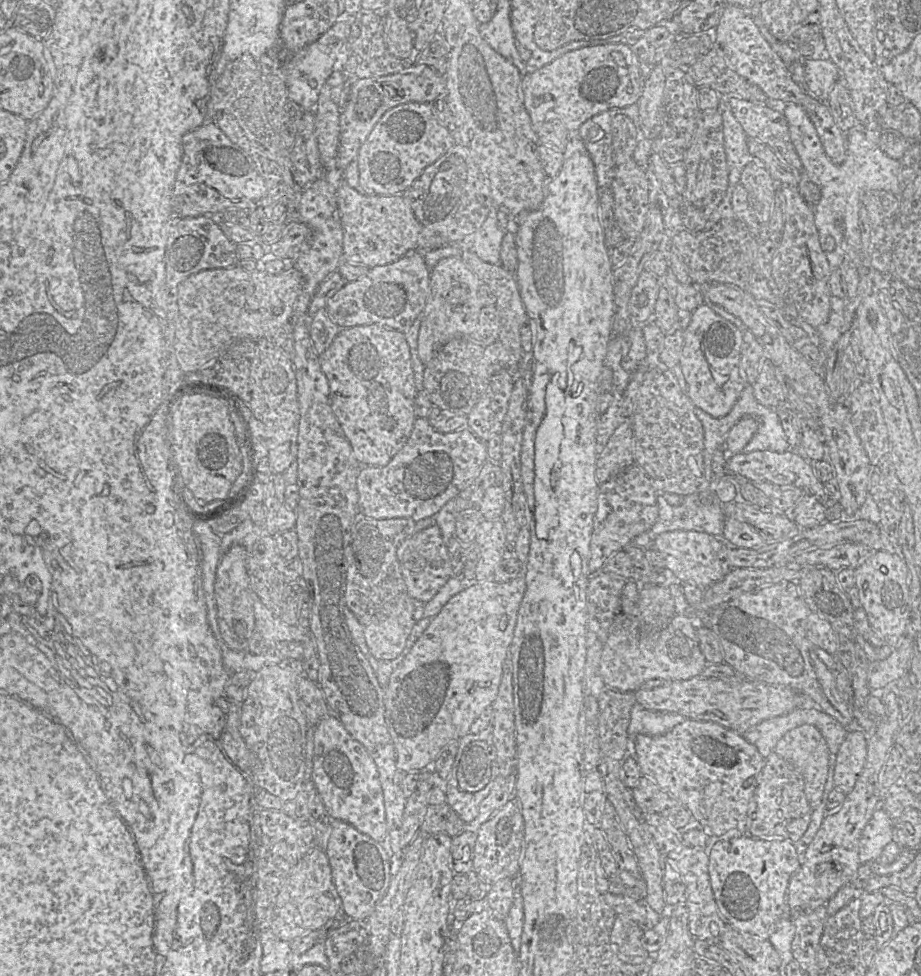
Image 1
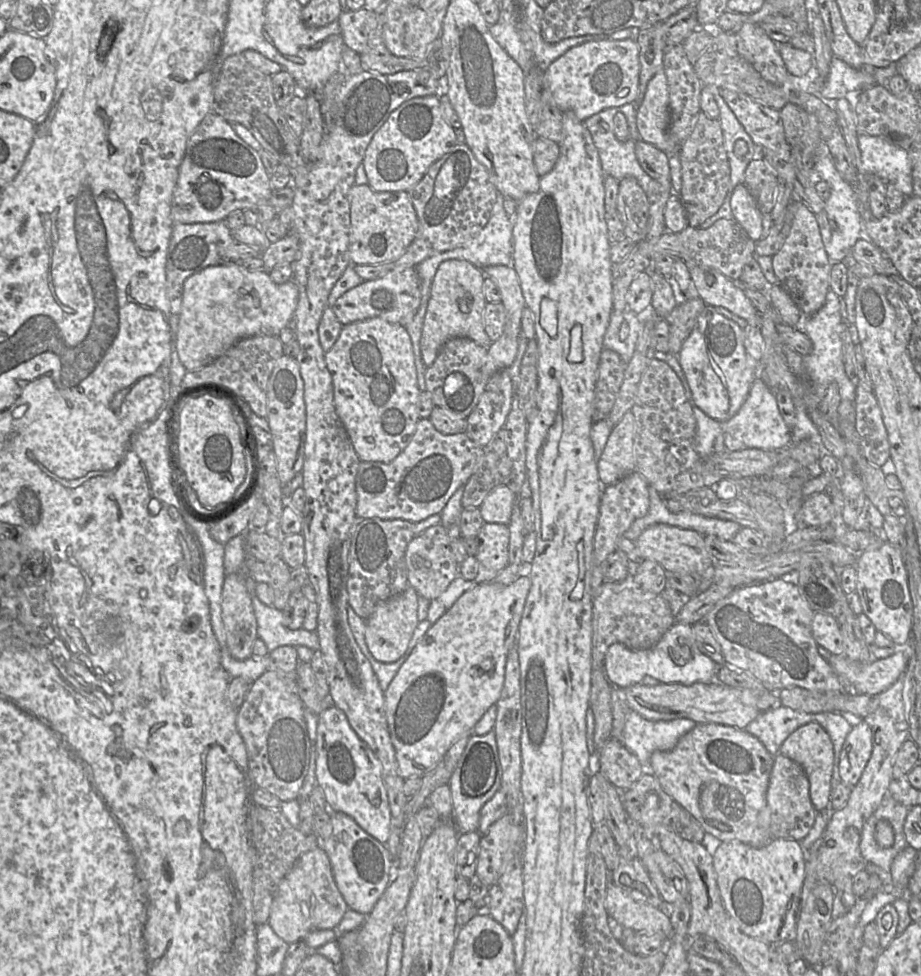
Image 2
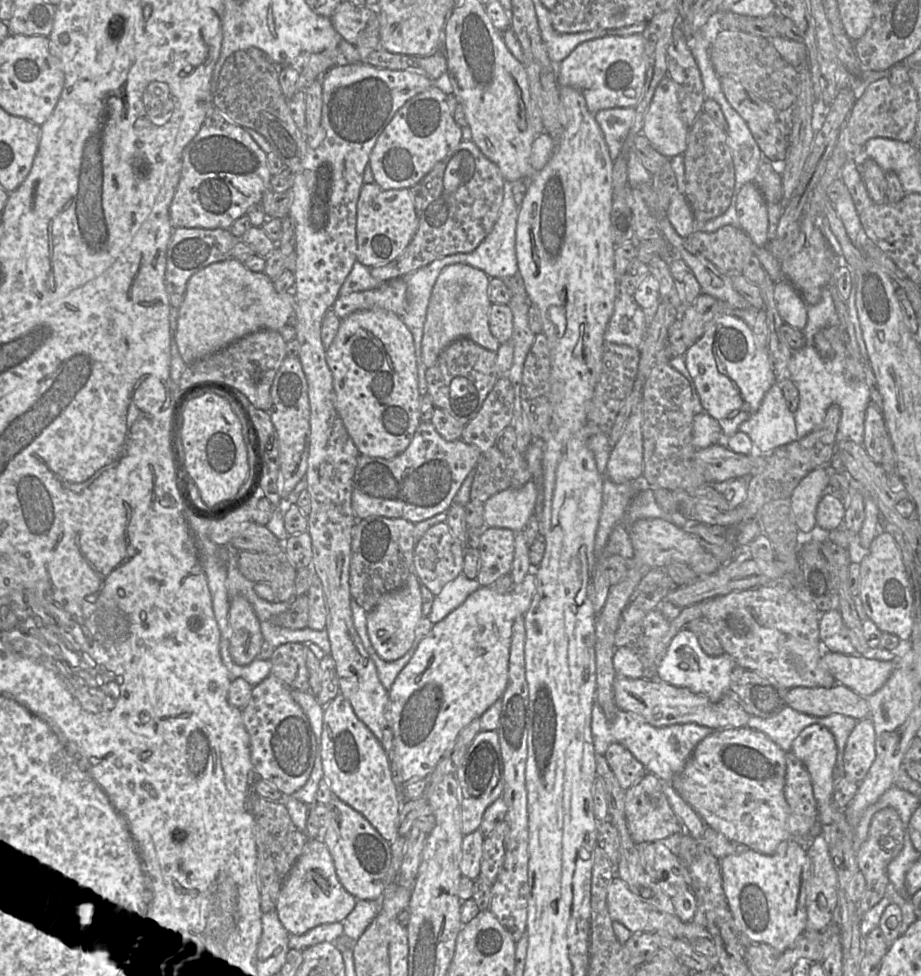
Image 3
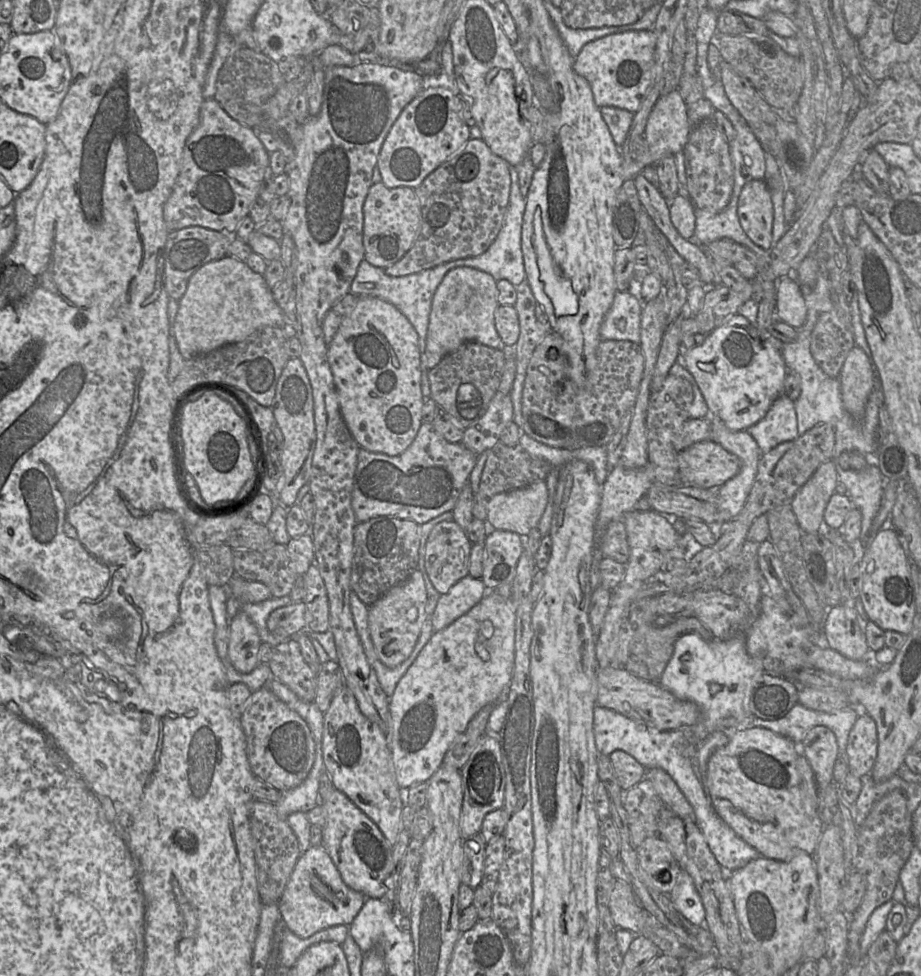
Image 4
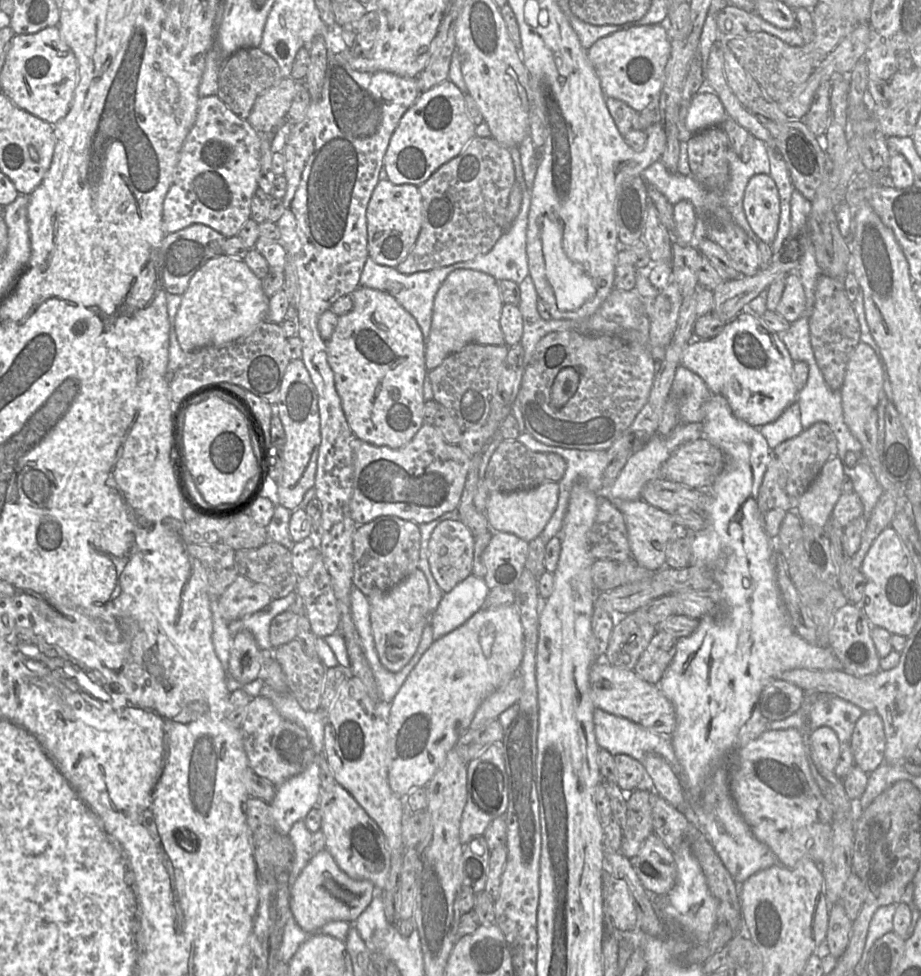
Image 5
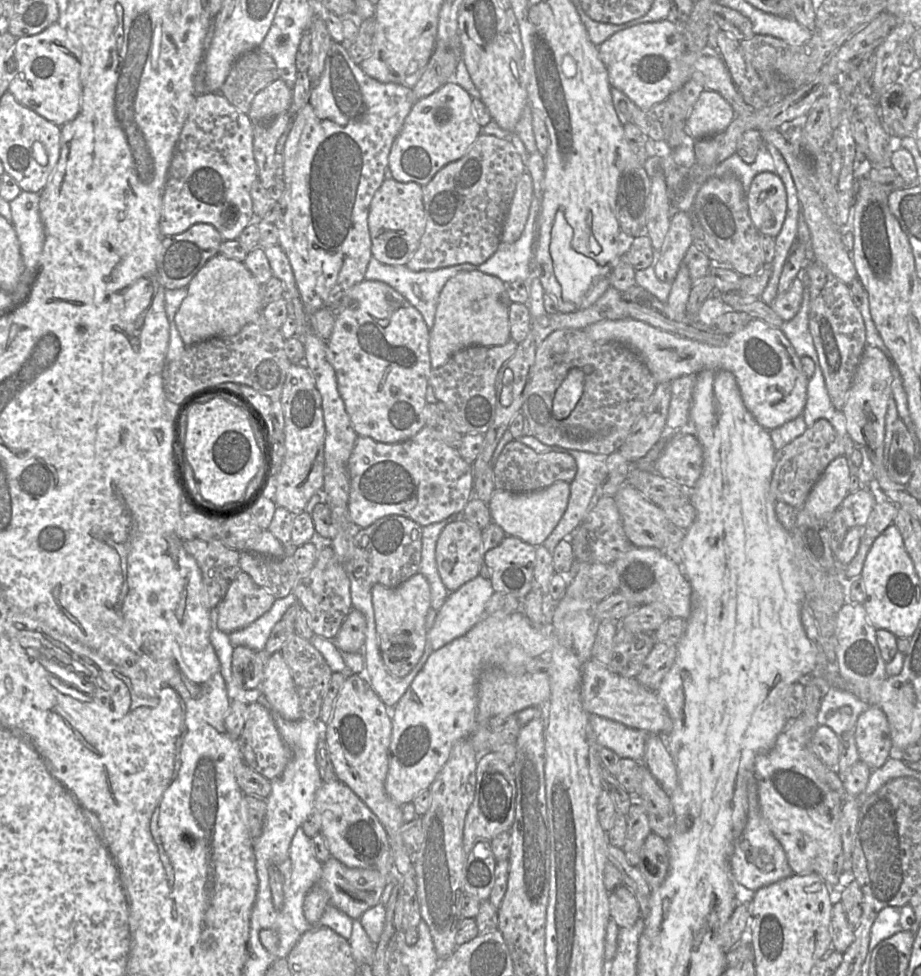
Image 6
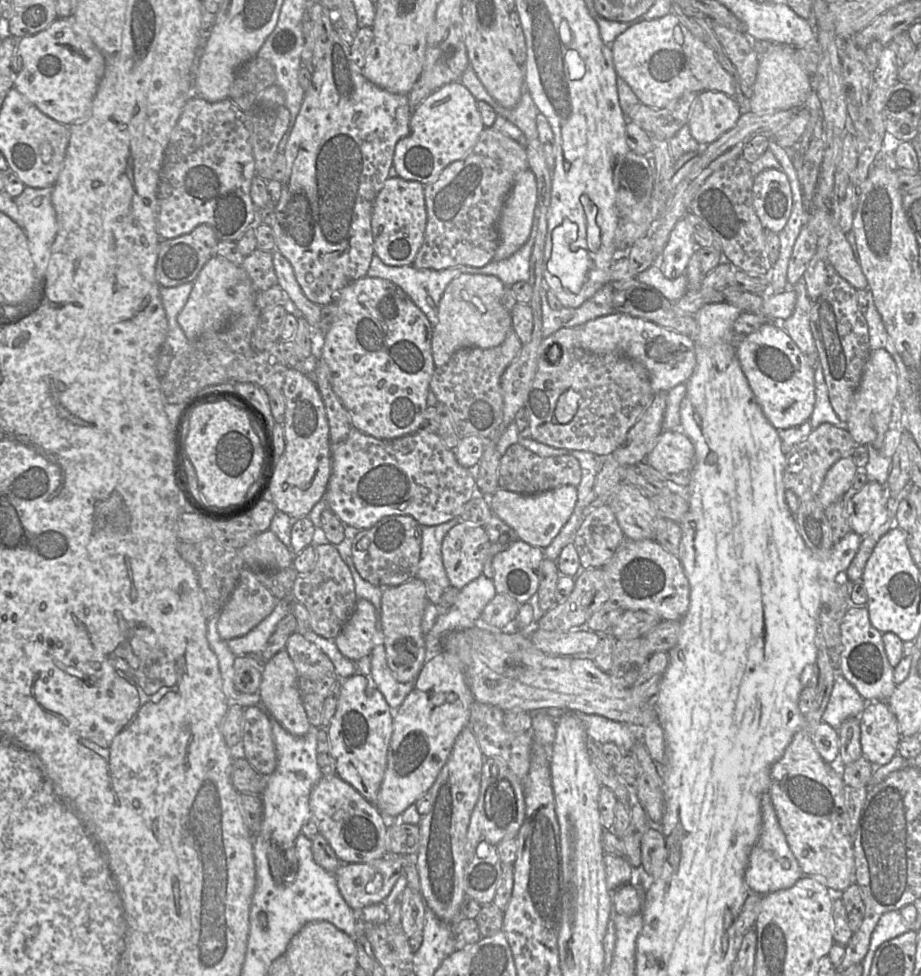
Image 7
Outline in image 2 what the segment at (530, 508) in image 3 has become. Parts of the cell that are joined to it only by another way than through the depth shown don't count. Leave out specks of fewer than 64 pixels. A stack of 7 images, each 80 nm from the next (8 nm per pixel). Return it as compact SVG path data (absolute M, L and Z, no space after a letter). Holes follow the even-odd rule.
M507 485L497 486L486 496L479 507L484 522L508 525L518 500L518 494Z

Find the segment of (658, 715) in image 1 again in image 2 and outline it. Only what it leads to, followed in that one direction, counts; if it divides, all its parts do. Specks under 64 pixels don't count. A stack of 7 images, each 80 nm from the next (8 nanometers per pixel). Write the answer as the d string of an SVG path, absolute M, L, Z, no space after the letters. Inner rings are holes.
M630 711L626 718L622 743L647 769L651 755L656 751L669 751L680 738L697 723L687 718L652 721L638 712Z

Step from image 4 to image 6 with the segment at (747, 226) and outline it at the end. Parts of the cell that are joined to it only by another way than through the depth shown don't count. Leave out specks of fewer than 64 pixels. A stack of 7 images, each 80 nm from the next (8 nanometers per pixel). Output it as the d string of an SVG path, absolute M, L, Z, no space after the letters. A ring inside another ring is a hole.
M772 172L756 175L747 193L747 203L757 230L775 238L787 213L787 193L781 178Z

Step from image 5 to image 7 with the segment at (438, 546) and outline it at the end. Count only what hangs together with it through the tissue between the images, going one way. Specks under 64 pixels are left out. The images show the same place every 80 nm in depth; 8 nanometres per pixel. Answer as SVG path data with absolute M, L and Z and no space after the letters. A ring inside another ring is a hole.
M460 522L447 532L441 553L451 586L460 590L482 574L490 545L482 526Z

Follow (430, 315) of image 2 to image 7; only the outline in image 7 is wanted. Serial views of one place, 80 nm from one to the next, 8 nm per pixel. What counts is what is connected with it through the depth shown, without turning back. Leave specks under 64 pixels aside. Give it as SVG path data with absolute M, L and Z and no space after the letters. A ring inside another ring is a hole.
M461 274L447 285L439 302L438 324L433 328L431 341L435 367L446 364L452 355L462 348L494 348L505 340L512 323L510 313L502 304L504 289L505 285L494 275Z

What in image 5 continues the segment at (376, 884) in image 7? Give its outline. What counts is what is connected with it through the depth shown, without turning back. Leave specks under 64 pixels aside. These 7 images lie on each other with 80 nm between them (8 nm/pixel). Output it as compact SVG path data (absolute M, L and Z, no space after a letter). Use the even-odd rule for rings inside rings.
M324 849L313 855L297 879L290 885L289 906L299 927L305 932L312 932L331 921L354 924L373 897L381 892L368 880L351 879Z

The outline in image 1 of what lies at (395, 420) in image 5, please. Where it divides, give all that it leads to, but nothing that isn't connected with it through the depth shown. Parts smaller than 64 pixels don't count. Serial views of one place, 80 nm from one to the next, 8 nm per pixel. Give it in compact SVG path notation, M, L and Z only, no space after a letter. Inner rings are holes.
M378 324L340 329L327 350L319 355L330 388L332 410L362 466L385 466L409 439L416 417L417 389L409 345L403 332Z

